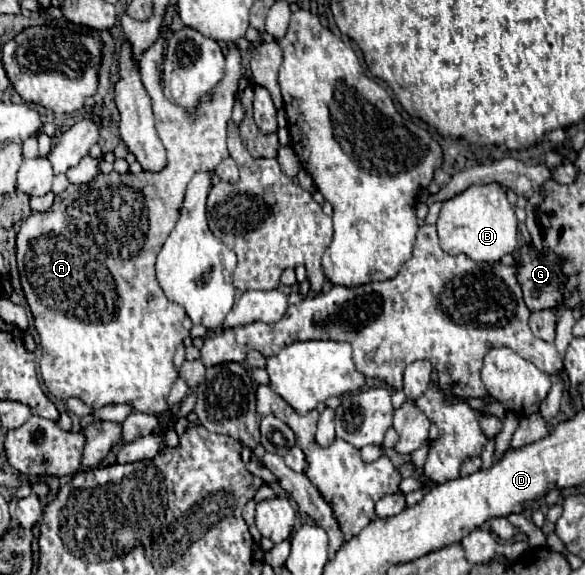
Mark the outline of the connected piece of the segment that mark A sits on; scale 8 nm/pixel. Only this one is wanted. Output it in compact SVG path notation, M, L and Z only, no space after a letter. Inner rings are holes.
M159 37L145 53L139 63L143 87L147 89L155 115L157 135L167 151L167 167L163 171L141 171L141 173L99 173L91 183L69 185L61 195L55 195L53 205L47 211L31 213L17 237L17 267L21 275L21 287L29 309L35 319L43 355L39 369L49 393L61 401L79 397L91 409L101 409L113 403L129 403L135 411L147 415L167 413L169 391L181 375L189 389L195 389L205 379L205 365L201 359L193 363L185 361L181 373L173 367L173 355L177 343L181 343L189 331L183 329L181 321L185 309L169 301L155 277L155 257L161 251L167 235L179 219L183 205L185 187L197 171L213 171L225 157L227 151L227 121L235 103L235 89L241 77L241 55L239 49L229 49L225 57L225 75L215 85L215 91L199 103L199 111L191 115L185 107L169 101L161 87L161 63L163 63L165 39Z

